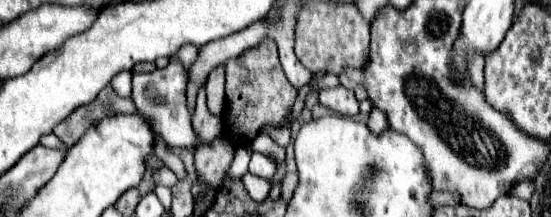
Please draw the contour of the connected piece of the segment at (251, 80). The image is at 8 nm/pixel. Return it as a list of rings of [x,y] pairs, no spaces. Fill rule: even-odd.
[[[266,37],[260,45],[246,49],[242,55],[228,59],[224,65],[226,65],[226,99],[228,99],[224,131],[230,133],[236,143],[240,143],[242,139],[244,141],[254,139],[254,135],[264,125],[282,127],[298,97],[298,89],[290,85],[290,81],[282,71],[276,41]]]

